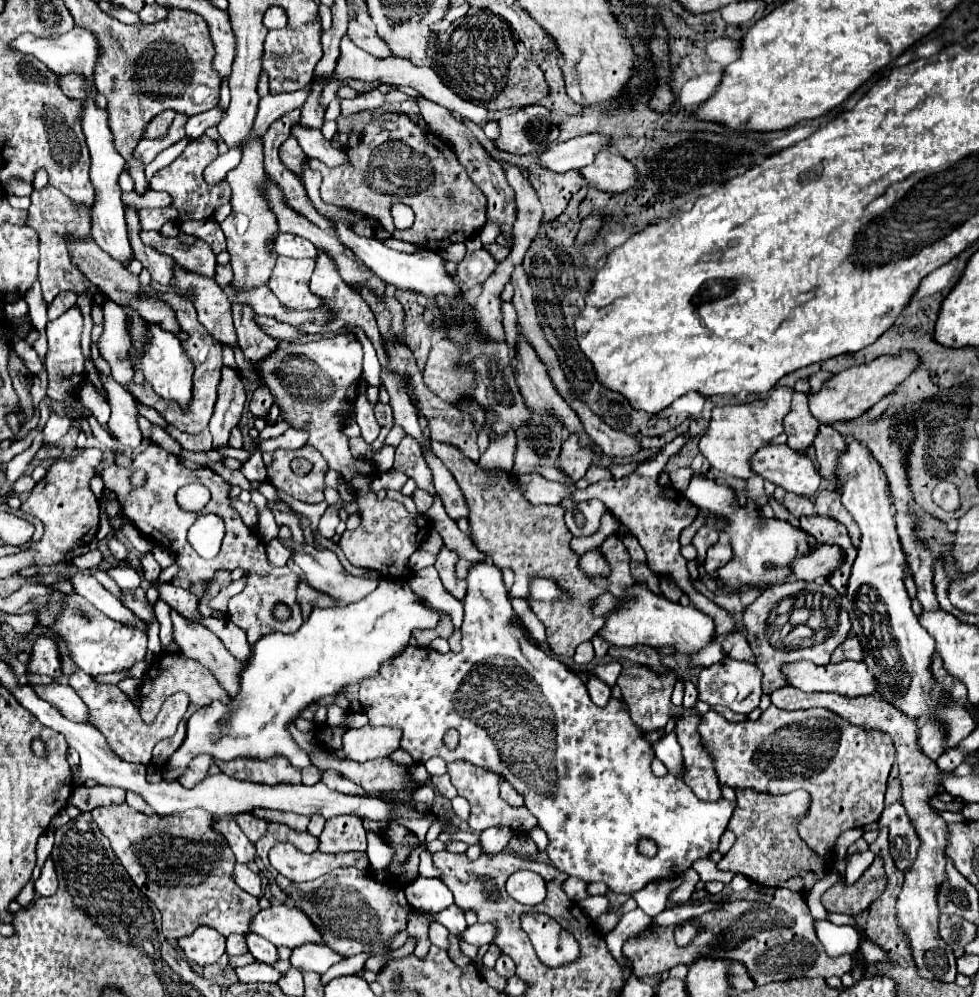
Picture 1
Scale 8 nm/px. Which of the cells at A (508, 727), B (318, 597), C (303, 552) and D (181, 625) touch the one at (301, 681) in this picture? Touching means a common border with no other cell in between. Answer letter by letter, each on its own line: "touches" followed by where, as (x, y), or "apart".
A: touches (384, 664)
B: touches (319, 607)
C: touches (363, 597)
D: touches (238, 679)

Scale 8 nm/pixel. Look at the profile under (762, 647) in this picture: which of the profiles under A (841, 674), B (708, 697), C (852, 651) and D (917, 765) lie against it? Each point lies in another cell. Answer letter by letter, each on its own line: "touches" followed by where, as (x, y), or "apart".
A: touches (801, 660)
B: touches (761, 677)
C: touches (833, 651)
D: touches (778, 688)

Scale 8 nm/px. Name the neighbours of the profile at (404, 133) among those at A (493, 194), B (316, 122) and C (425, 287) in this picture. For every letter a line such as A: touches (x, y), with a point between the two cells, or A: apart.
A: touches (463, 168)
B: apart
C: touches (432, 250)

